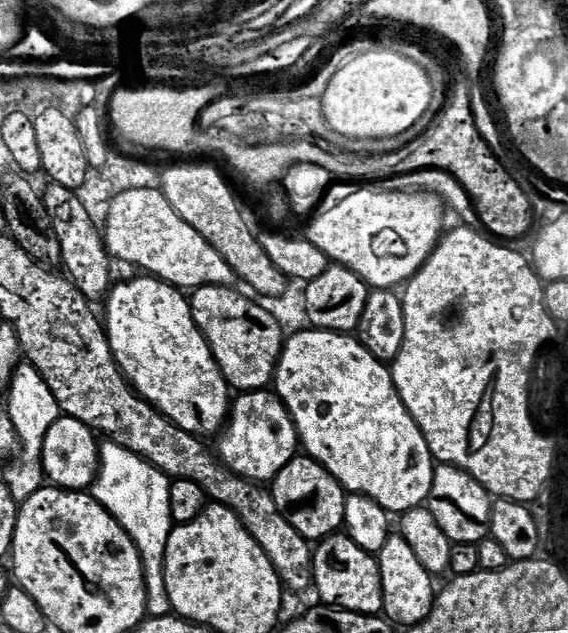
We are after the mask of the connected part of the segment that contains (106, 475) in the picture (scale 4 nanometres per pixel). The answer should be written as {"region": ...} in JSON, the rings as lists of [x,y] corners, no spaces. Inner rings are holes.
{"region":[[[107,441],[100,446],[98,474],[94,478],[91,495],[127,531],[140,553],[145,571],[145,592],[148,595],[146,614],[149,617],[168,617],[172,614],[165,579],[167,539],[173,526],[171,485],[172,480],[165,473],[122,445]]]}

